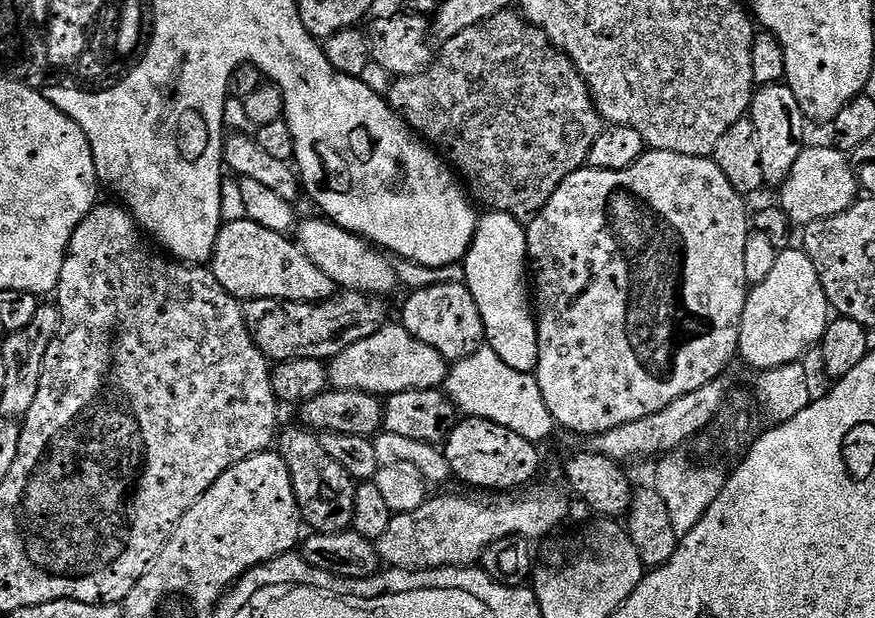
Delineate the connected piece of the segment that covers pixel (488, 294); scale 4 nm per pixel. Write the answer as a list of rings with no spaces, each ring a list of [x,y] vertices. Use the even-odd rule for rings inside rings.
[[[494,211],[484,215],[479,217],[476,236],[462,261],[462,280],[467,284],[468,292],[478,306],[478,314],[484,323],[486,344],[506,366],[512,367],[514,371],[531,373],[531,333],[527,321],[526,288],[523,288],[529,233],[515,216]]]

